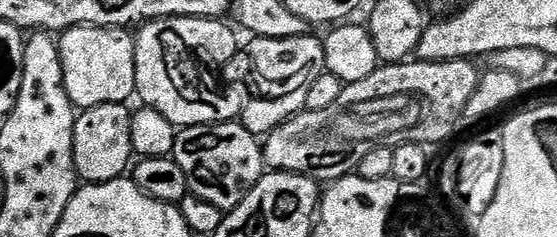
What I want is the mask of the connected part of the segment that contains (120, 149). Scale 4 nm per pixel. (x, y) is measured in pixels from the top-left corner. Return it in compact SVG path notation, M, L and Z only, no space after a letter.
M128 103L91 106L78 115L73 127L73 161L78 177L85 184L119 180L130 171L135 153L131 142L133 112L129 107Z

